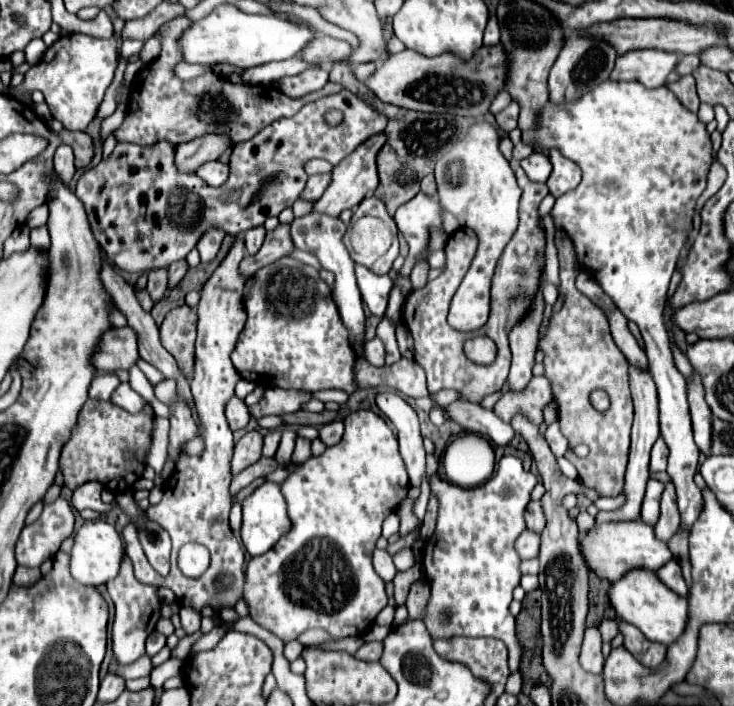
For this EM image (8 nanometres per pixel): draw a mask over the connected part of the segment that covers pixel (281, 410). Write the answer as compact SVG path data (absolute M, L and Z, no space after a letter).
M269 387L265 397L249 407L251 417L261 419L265 415L285 415L285 413L295 413L301 409L301 403L309 401L311 395L307 391L287 391L287 389L277 389Z

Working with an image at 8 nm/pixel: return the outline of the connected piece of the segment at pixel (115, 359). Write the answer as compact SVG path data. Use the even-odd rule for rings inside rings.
M125 325L119 329L111 329L103 335L93 363L101 371L129 371L137 363L137 359L137 333L129 325Z

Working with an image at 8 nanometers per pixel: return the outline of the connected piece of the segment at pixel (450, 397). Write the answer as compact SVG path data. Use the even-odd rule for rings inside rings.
M443 389L431 396L431 398L441 407L449 405L460 397L459 393L453 389Z

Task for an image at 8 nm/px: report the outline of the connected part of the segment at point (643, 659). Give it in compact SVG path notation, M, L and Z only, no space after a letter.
M617 619L617 621L619 621L621 633L625 635L625 649L639 663L643 663L645 667L655 669L655 667L659 667L665 661L665 653L667 653L667 647L665 645L653 643L653 641L645 639L645 635L637 627L633 627L629 623L623 623L621 619Z

